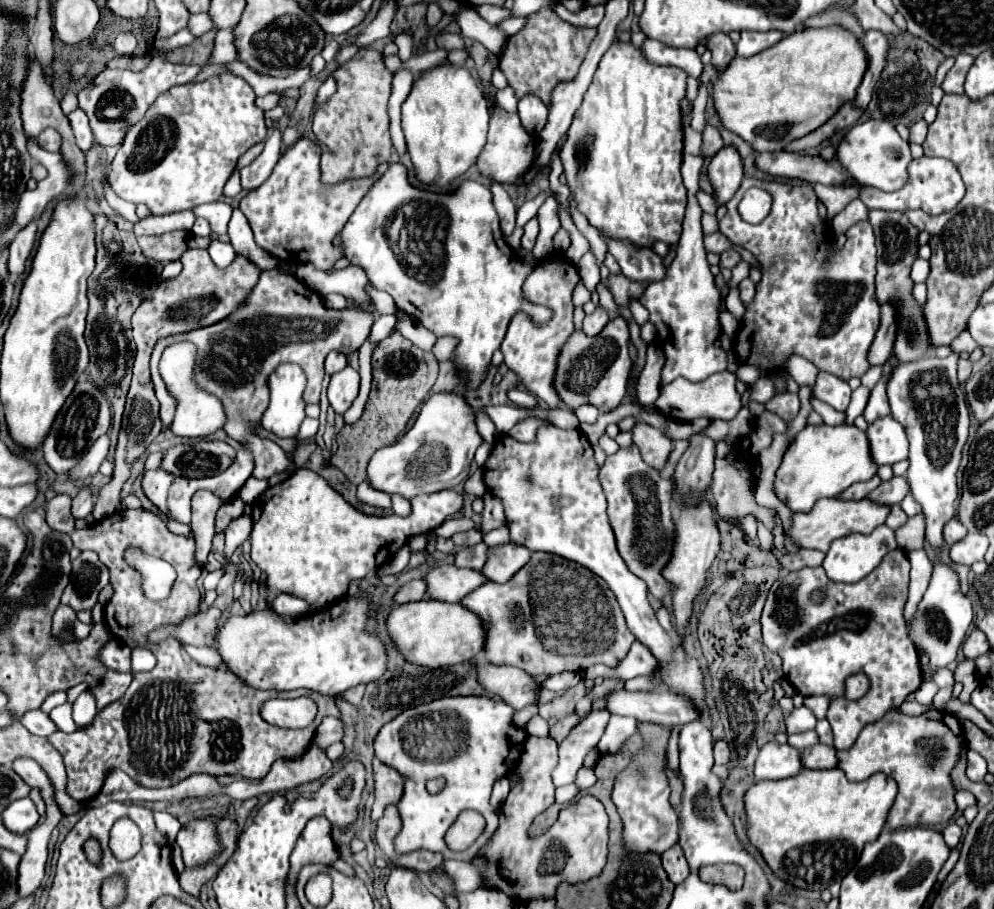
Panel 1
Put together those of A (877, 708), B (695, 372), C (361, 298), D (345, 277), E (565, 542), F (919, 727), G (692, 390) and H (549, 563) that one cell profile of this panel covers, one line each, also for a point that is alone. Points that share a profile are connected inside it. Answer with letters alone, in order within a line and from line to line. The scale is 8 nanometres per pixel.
A
B
C D
E
F
G
H

